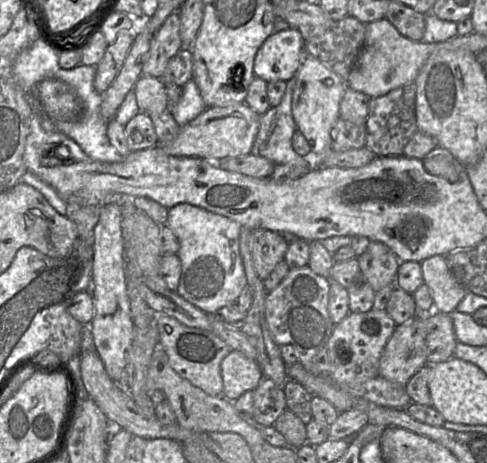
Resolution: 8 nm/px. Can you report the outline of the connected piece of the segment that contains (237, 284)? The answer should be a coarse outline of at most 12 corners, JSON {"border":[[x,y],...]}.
{"border":[[188,203],[180,241],[177,293],[207,314],[247,286],[242,226]]}

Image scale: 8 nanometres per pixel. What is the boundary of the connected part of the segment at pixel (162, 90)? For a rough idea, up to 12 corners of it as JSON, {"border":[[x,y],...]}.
{"border":[[141,75],[133,90],[140,112],[170,109],[161,79]]}

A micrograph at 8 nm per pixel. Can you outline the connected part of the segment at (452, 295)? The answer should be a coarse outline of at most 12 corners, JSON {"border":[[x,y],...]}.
{"border":[[445,256],[421,262],[434,311],[449,314],[467,290]]}

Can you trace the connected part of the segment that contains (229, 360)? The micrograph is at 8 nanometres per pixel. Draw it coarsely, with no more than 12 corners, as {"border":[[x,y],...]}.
{"border":[[231,351],[221,362],[224,398],[264,379],[257,360]]}

